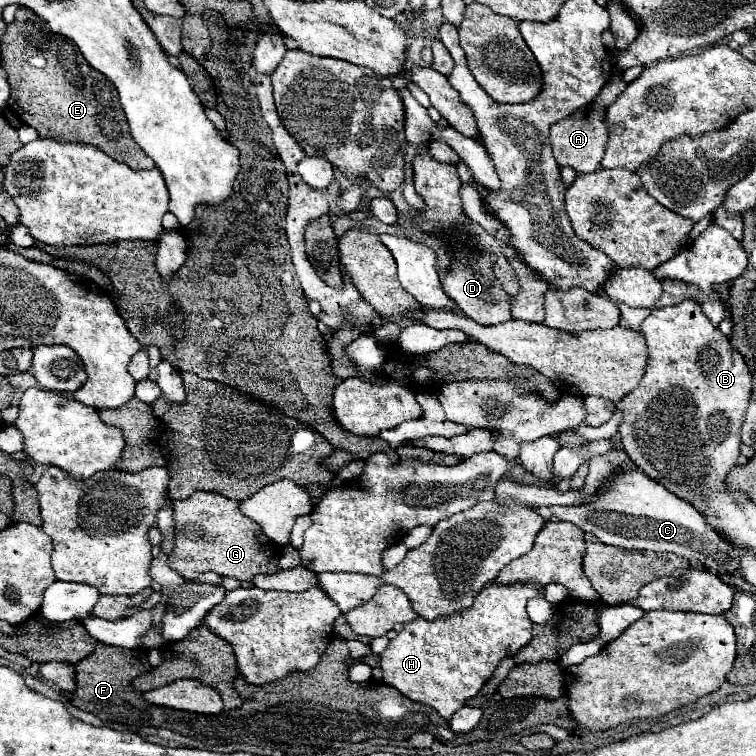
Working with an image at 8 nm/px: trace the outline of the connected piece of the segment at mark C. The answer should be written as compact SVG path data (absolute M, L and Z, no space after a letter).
M640 470L622 472L612 482L606 482L596 500L590 504L566 506L562 520L580 526L584 532L596 534L604 544L628 550L674 552L678 556L686 556L686 560L698 560L706 566L706 570L718 576L738 572L740 550L720 538L720 534L708 526L696 508L674 496L662 484L644 476Z

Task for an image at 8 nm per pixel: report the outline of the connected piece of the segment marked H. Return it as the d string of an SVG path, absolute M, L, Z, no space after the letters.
M488 584L474 600L474 604L462 612L452 616L442 616L436 620L416 618L402 626L398 636L390 640L388 648L380 654L380 668L384 672L382 680L394 686L406 698L432 706L442 718L450 720L456 710L460 710L466 700L474 698L478 690L490 680L500 660L514 656L524 644L528 644L532 636L532 622L526 614L526 602L538 594L544 594L544 588L526 586L526 584L510 584L510 586L496 586Z

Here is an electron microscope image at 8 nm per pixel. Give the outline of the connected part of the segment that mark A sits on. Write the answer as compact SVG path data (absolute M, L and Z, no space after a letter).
M622 74L610 78L610 82L604 84L604 88L600 90L600 94L596 96L594 102L576 110L574 114L556 122L550 128L550 142L552 142L552 150L554 150L554 158L556 158L558 166L572 166L580 174L588 174L588 172L594 172L600 168L600 162L602 162L602 156L606 150L606 142L608 142L606 110L608 110L608 104L612 104L620 96L620 92L624 92L626 86L628 84L624 84Z

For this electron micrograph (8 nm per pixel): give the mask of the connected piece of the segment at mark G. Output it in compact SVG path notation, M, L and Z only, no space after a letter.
M194 492L188 500L174 502L176 548L168 558L170 566L184 580L194 580L198 574L216 572L240 582L252 582L256 574L276 574L280 570L280 546L262 534L262 528L246 518L240 502L216 492Z

